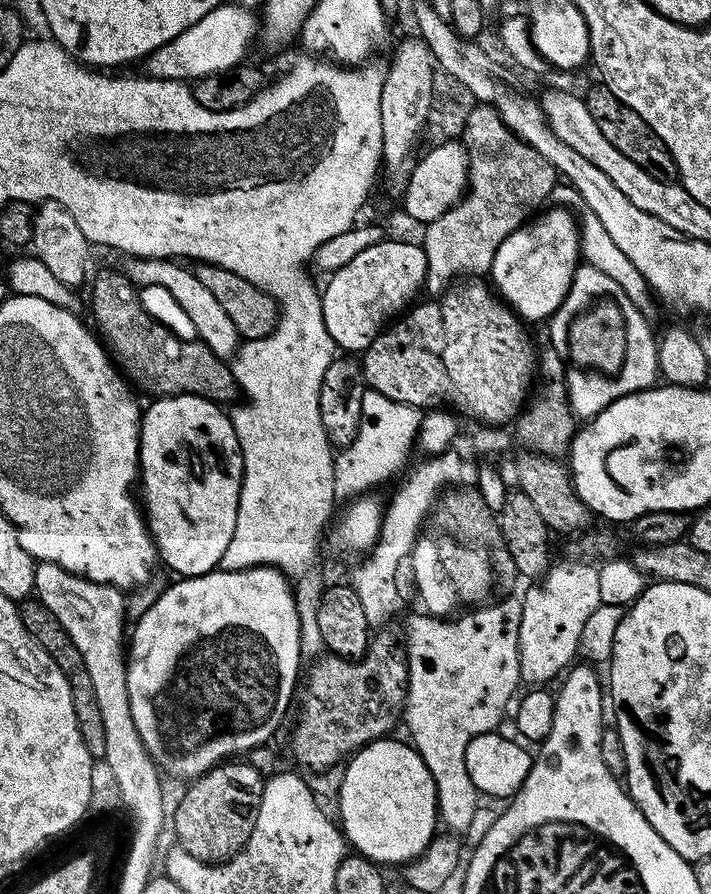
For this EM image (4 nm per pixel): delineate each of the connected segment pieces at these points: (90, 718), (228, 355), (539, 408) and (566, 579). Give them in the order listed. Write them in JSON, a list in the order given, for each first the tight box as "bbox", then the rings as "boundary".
[{"bbox":[18,598,106,761],"boundary":[[[35,598],[21,600],[18,607],[22,626],[26,626],[26,630],[36,639],[38,646],[42,646],[42,650],[46,650],[50,658],[54,658],[62,674],[68,678],[70,694],[74,702],[74,718],[78,722],[78,730],[82,734],[82,742],[86,750],[93,761],[103,761],[106,754],[106,730],[102,727],[102,710],[98,710],[98,698],[94,698],[94,686],[90,682],[86,662],[82,662],[82,654],[78,654],[78,646],[70,642],[70,634],[62,630],[62,622],[58,622],[58,618],[54,618],[54,614],[50,614],[50,610],[46,610],[46,606],[42,606],[40,600]]]},{"bbox":[126,258,242,361],"boundary":[[[132,258],[127,263],[126,275],[133,284],[140,288],[153,284],[168,290],[171,297],[174,298],[174,302],[178,302],[178,306],[182,306],[182,310],[186,310],[190,322],[194,322],[196,339],[201,340],[206,346],[210,346],[210,350],[214,350],[214,354],[218,354],[218,358],[231,361],[236,354],[236,349],[242,343],[242,337],[238,334],[234,322],[230,322],[226,310],[222,310],[222,306],[218,306],[214,294],[210,294],[210,290],[206,290],[206,286],[202,286],[202,282],[198,282],[195,271],[191,267],[182,268],[178,265],[181,263],[171,262],[166,258]]]},{"bbox":[514,346,578,458],"boundary":[[[551,346],[541,347],[538,352],[538,383],[534,395],[514,422],[515,439],[524,443],[523,447],[539,456],[553,458],[567,457],[572,439],[578,431],[578,420],[568,405],[568,385],[564,383],[566,361]]]},{"bbox":[518,558,601,686],"boundary":[[[578,558],[562,560],[548,570],[540,586],[528,589],[522,596],[522,622],[518,630],[520,679],[528,686],[547,685],[547,680],[554,679],[556,675],[559,677],[575,661],[572,659],[577,659],[582,630],[601,604],[599,569],[593,563]]]}]

